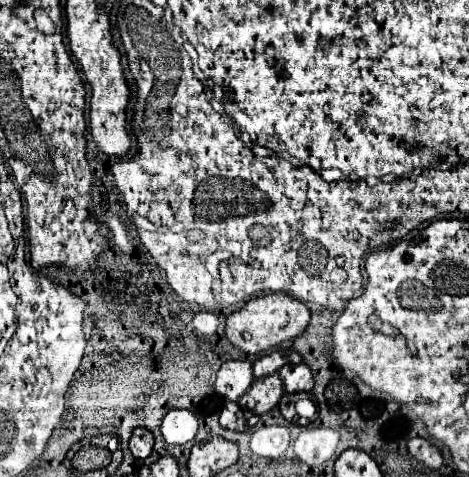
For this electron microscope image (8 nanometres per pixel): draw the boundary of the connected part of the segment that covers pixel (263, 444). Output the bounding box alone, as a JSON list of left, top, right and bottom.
[251,425,291,457]

